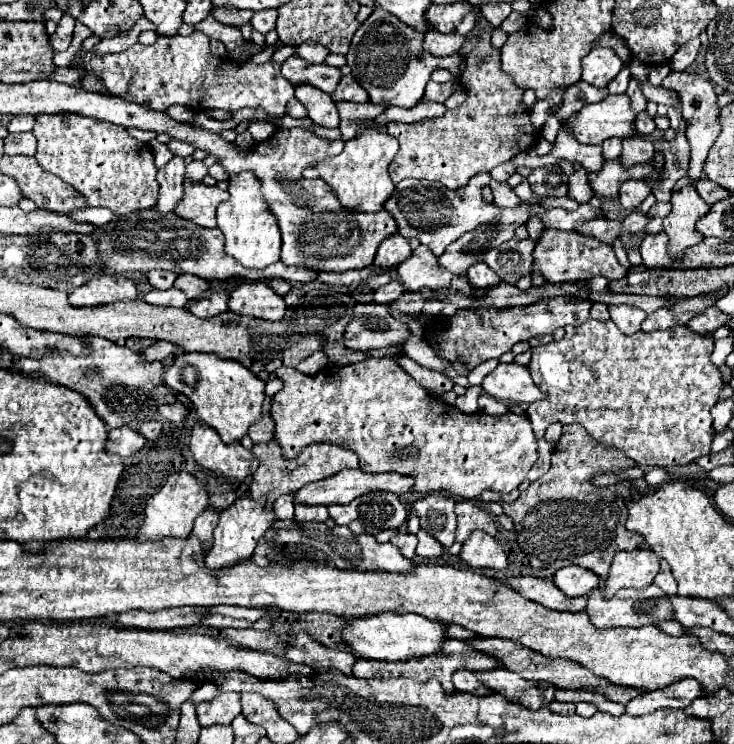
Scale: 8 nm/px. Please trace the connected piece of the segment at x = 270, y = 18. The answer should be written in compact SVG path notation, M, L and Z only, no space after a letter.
M264 9L260 13L254 13L254 17L252 17L250 23L252 23L252 27L256 31L260 31L262 35L266 35L268 31L272 31L276 27L276 19L278 19L278 11L276 9L272 9L272 11Z

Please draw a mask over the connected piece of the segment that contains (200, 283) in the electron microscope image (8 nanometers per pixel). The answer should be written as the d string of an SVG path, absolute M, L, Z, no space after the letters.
M180 275L174 283L180 291L184 291L188 295L188 299L198 299L204 291L210 289L210 281L196 277L196 275Z

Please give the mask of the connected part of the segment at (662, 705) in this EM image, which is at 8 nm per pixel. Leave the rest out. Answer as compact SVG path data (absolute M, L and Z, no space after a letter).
M682 679L678 683L672 683L664 689L648 691L636 699L632 699L626 705L628 715L646 715L656 709L684 709L694 699L700 699L702 687L696 683L696 679Z

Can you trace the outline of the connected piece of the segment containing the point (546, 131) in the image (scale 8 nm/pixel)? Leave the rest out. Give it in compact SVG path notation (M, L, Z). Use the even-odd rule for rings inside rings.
M552 116L551 118L548 118L543 125L541 129L541 135L549 142L554 142L560 127L561 122L557 118Z

